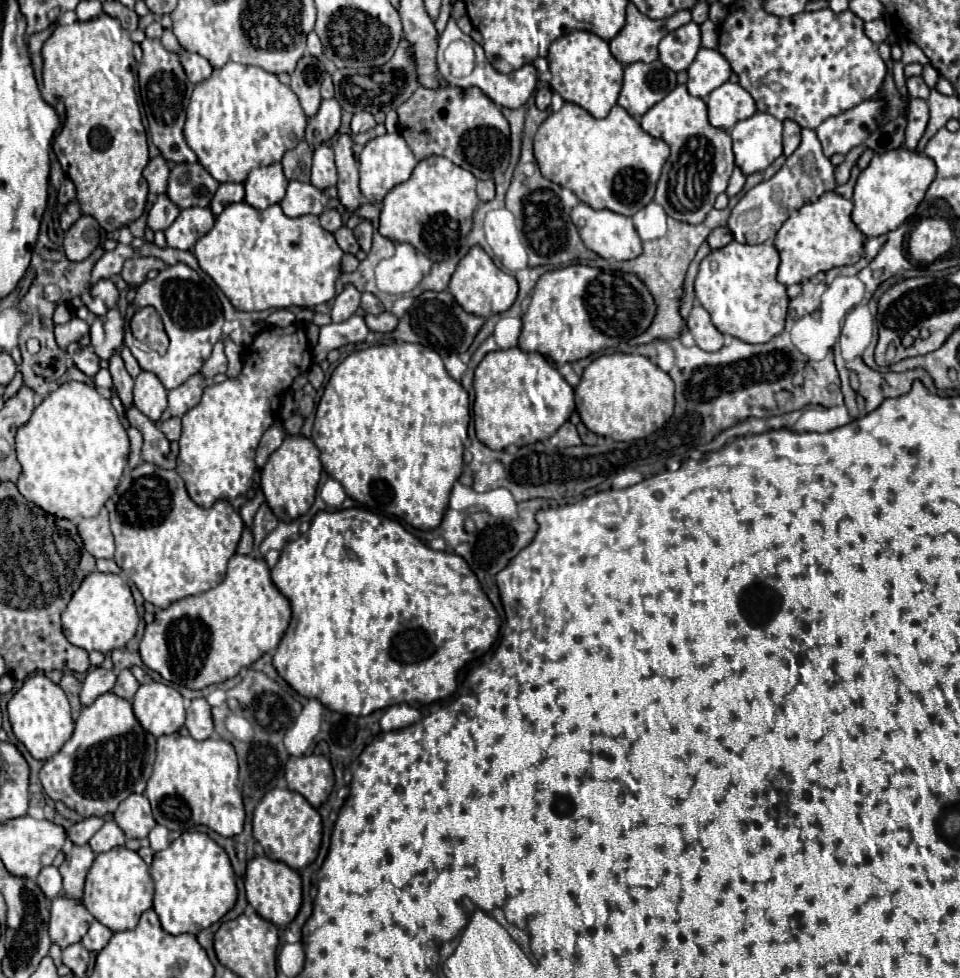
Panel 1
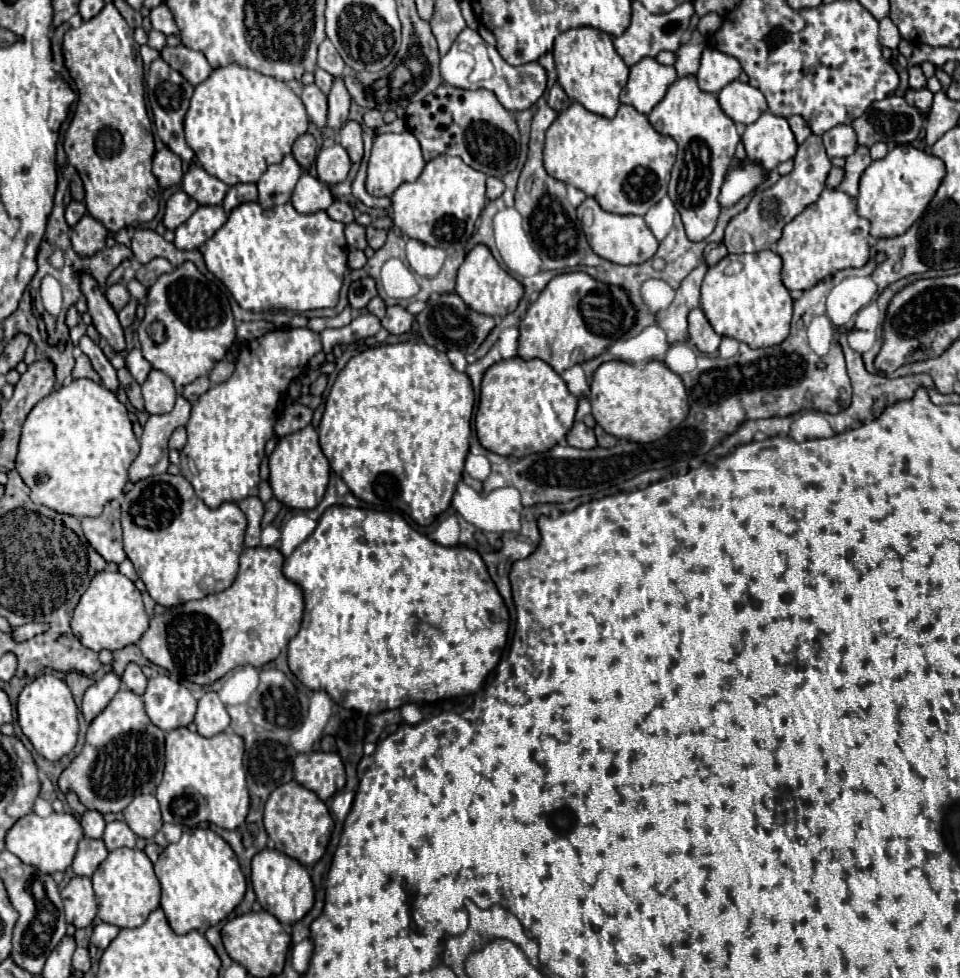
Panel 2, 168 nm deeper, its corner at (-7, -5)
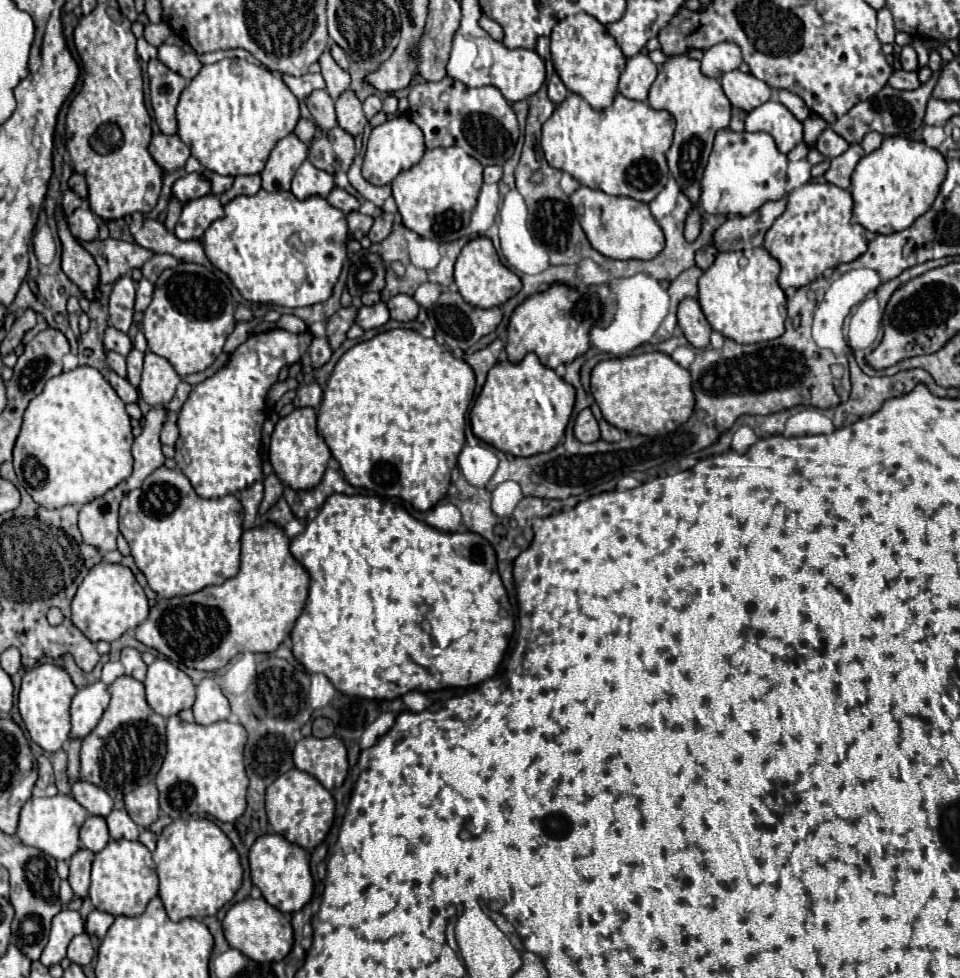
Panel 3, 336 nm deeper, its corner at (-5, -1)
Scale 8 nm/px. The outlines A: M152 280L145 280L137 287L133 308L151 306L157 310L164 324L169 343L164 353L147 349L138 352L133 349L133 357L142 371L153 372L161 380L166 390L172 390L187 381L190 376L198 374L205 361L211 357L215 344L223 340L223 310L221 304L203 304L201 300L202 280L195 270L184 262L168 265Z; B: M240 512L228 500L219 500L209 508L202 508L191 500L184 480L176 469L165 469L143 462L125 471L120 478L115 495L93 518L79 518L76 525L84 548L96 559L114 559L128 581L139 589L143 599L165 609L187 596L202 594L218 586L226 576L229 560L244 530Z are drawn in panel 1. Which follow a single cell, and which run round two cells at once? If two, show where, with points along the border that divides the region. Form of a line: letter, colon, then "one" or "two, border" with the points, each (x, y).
A: one
B: two, border (104, 507), (107, 510), (109, 529), (113, 537), (114, 558)

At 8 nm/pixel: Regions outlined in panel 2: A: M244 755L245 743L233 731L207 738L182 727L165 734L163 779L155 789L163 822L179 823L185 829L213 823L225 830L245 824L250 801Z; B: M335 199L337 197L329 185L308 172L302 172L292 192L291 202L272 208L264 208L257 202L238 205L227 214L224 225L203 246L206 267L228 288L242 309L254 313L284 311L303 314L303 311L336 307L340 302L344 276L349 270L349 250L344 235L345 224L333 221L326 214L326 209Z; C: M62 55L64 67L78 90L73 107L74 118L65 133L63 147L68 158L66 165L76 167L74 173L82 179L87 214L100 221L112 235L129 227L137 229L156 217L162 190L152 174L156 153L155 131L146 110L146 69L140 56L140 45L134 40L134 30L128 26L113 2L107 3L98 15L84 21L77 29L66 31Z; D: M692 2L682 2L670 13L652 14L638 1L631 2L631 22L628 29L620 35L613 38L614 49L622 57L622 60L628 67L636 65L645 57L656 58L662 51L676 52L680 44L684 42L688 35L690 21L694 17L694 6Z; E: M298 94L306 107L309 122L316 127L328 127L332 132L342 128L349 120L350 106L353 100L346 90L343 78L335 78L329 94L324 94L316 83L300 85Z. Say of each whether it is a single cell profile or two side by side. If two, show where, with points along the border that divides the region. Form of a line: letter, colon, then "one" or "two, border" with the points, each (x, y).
A: one
B: two, border (291, 202), (299, 212), (304, 214), (318, 210), (325, 211)
C: one
D: one
E: two, border (327, 94), (327, 110), (326, 126)

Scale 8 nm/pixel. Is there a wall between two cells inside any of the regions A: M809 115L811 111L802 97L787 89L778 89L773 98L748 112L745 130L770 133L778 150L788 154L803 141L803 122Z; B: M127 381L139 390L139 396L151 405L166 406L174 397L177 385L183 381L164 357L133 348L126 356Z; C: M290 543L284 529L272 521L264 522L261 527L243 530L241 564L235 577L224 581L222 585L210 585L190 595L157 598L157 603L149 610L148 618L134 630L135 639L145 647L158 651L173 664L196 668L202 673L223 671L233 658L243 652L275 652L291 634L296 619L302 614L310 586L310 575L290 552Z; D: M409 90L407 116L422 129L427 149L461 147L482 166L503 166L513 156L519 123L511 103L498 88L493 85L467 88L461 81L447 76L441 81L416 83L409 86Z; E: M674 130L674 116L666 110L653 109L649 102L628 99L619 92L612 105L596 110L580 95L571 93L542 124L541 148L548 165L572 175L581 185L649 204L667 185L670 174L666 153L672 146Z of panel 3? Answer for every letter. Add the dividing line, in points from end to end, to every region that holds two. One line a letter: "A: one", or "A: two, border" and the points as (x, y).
A: two, border (773, 98), (779, 100), (796, 117), (803, 121)
B: two, border (145, 353), (141, 371), (137, 388)
C: one
D: one
E: one

